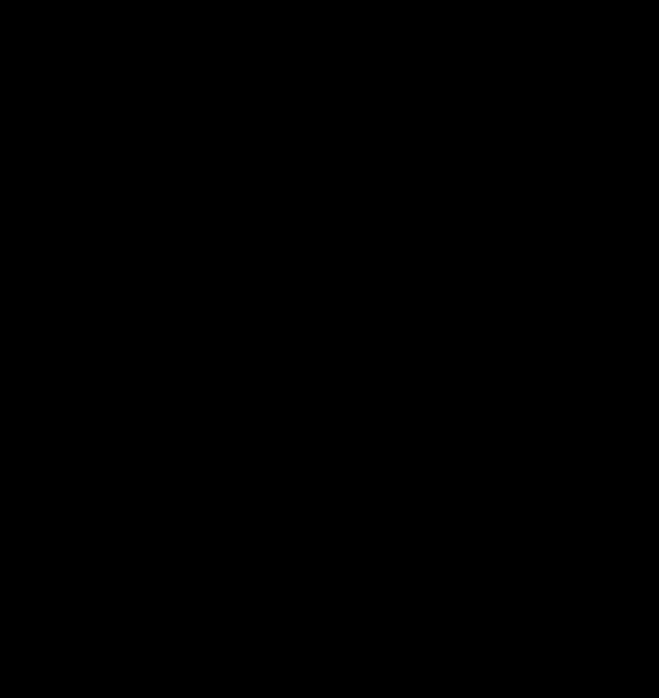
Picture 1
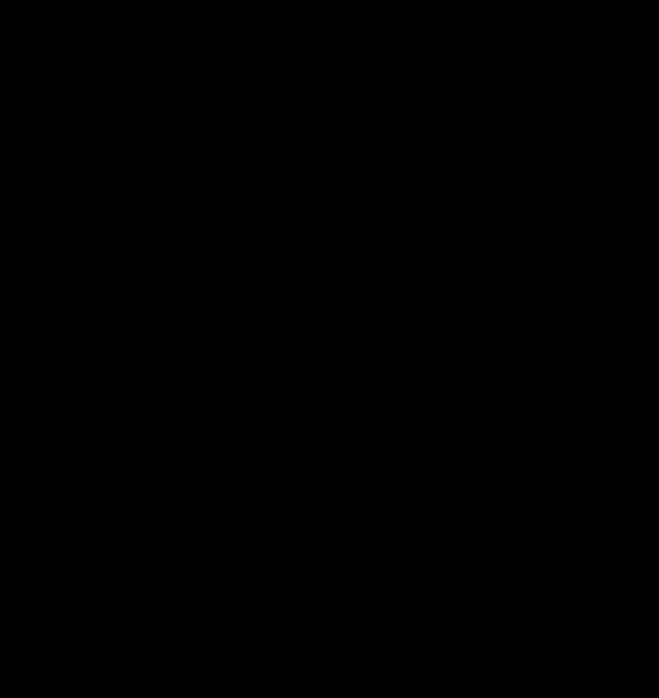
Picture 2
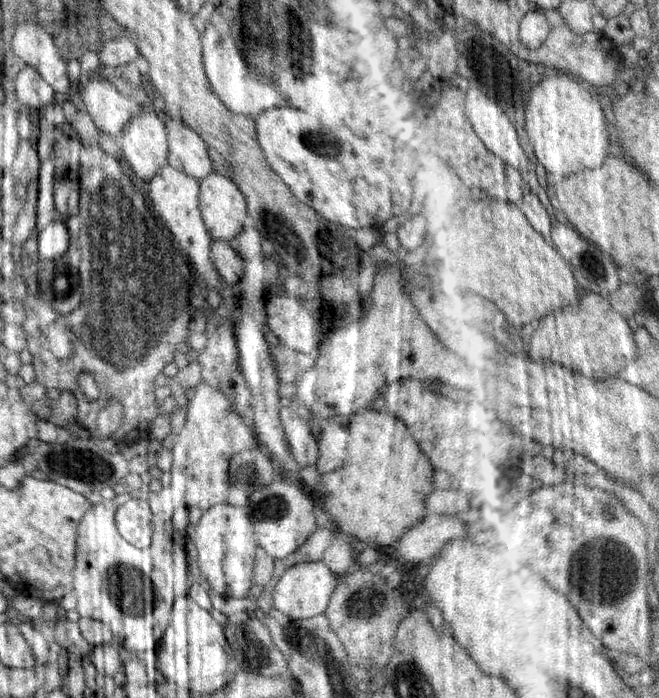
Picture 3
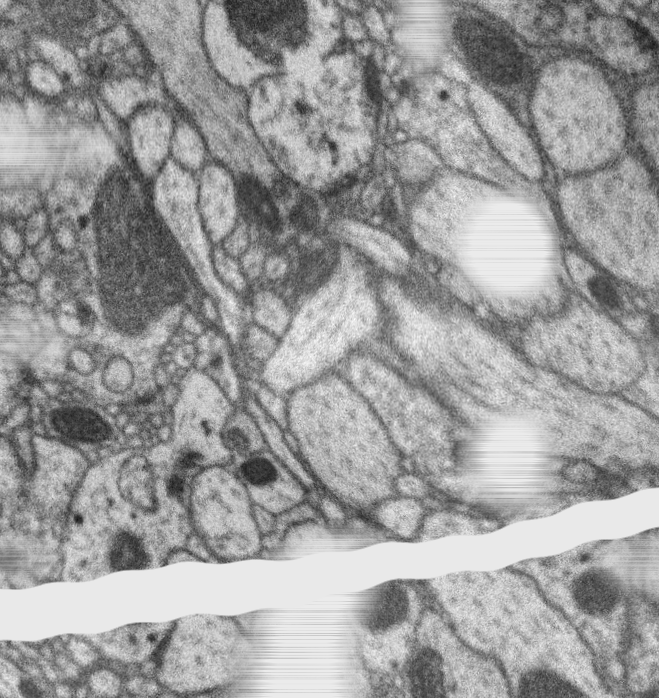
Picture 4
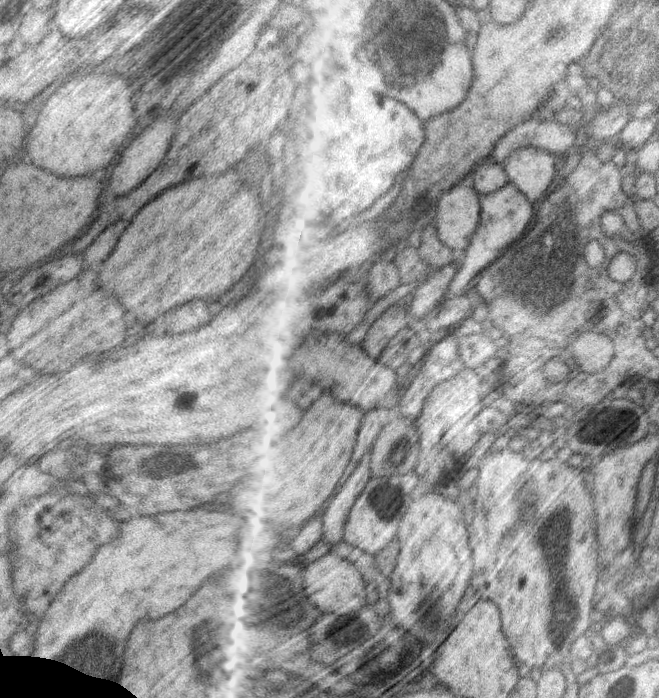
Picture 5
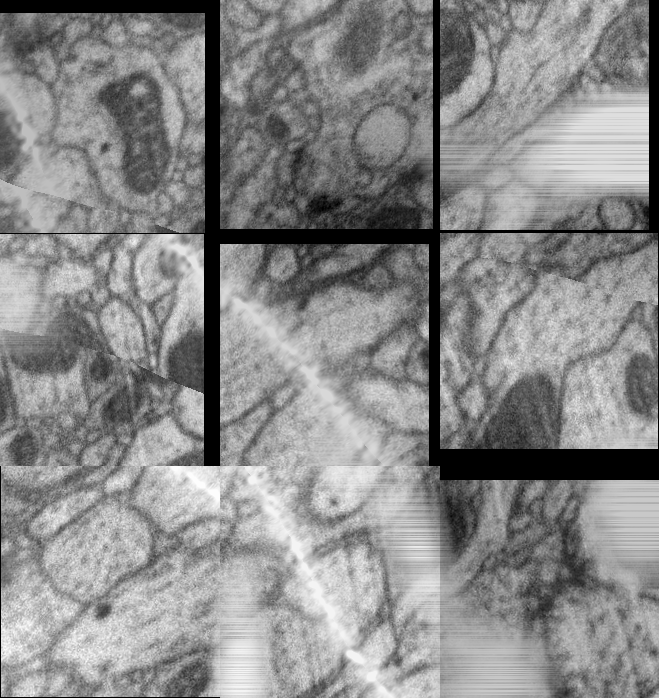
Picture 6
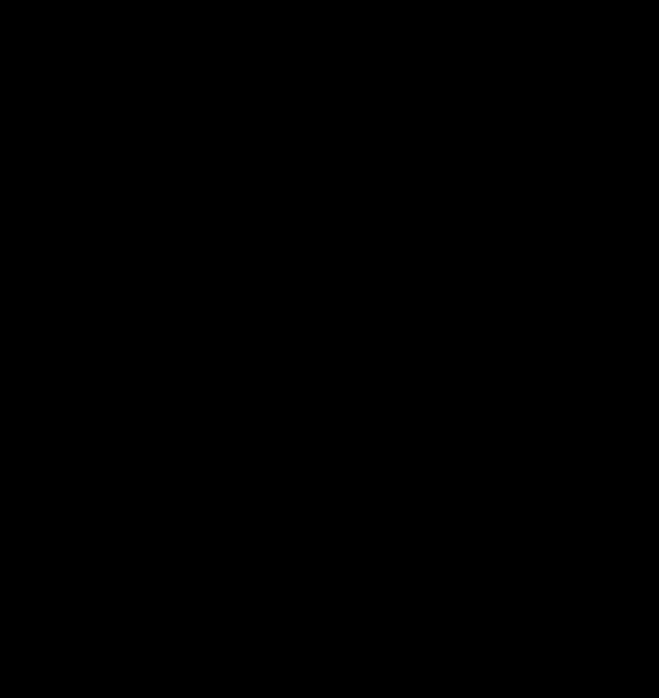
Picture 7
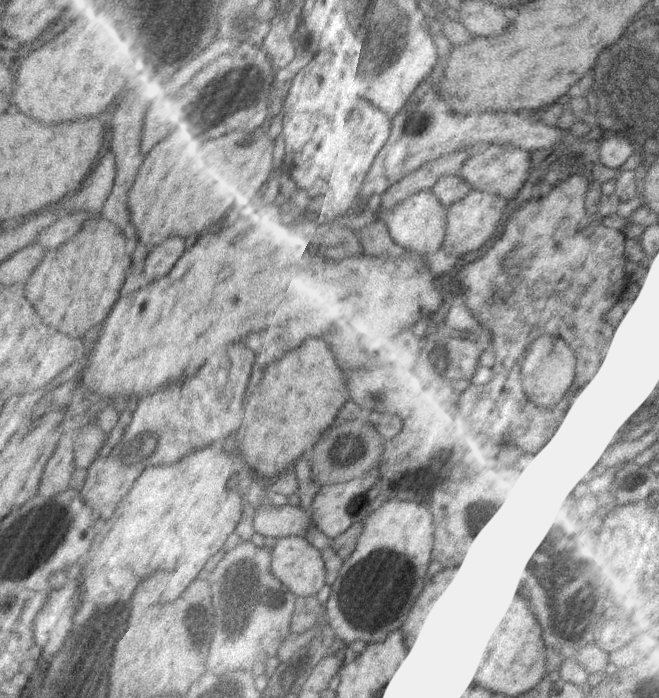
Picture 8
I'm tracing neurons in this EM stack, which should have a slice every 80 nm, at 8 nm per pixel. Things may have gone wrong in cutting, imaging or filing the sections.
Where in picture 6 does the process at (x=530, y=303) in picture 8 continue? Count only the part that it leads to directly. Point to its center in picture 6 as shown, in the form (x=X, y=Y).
(x=356, y=62)

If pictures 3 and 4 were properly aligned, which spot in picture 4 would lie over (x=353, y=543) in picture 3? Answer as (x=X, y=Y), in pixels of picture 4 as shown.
(x=345, y=510)

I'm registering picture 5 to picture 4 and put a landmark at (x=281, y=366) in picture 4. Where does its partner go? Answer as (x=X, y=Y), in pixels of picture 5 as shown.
(x=364, y=382)

